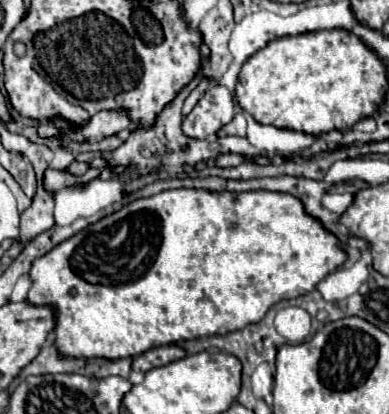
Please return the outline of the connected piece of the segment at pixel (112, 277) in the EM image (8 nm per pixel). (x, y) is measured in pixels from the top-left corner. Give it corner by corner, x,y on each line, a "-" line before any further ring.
171,189
161,191
153,197
137,199
119,211
99,219
97,223
85,227
77,235
69,237
67,241
53,247
43,257
35,259
29,271
29,277
33,281
27,301
31,305
49,305
55,309
55,347
61,357
75,357
75,359
127,359
143,355
151,349
163,347
163,345
175,345
179,341
191,341
199,337
211,337
211,335
227,335
237,329
243,329
251,323
259,323
265,313
279,301
295,299
299,295
305,295
313,291
313,287
329,275
333,269
341,267
347,259
345,251
337,247
337,237
327,233
313,217
309,217
297,201
297,197
287,193
271,193
271,191
249,191
249,193
231,193
231,191
207,191
207,189

